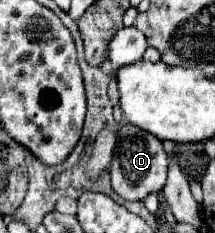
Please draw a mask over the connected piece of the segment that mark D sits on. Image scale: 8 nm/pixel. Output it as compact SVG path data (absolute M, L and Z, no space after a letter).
M124 124L118 132L118 142L110 164L114 192L128 202L134 202L134 200L144 202L148 194L158 194L164 188L166 172L168 172L168 156L162 148L162 142L150 132L144 132L132 124Z

